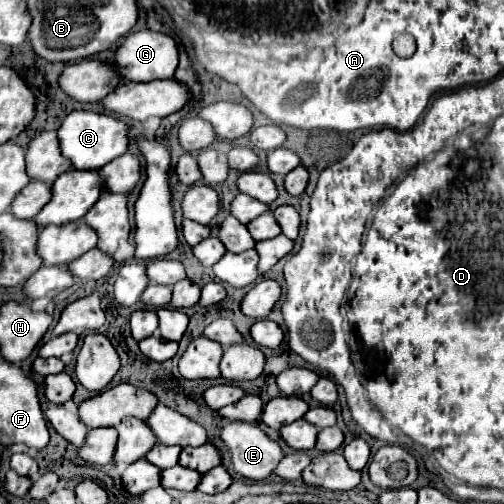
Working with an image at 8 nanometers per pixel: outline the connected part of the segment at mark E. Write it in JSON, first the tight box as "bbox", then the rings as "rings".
{"bbox":[221,422,285,480],"rings":[[[231,422],[221,430],[221,440],[231,450],[231,462],[239,476],[247,480],[267,480],[285,452],[255,422]]]}

